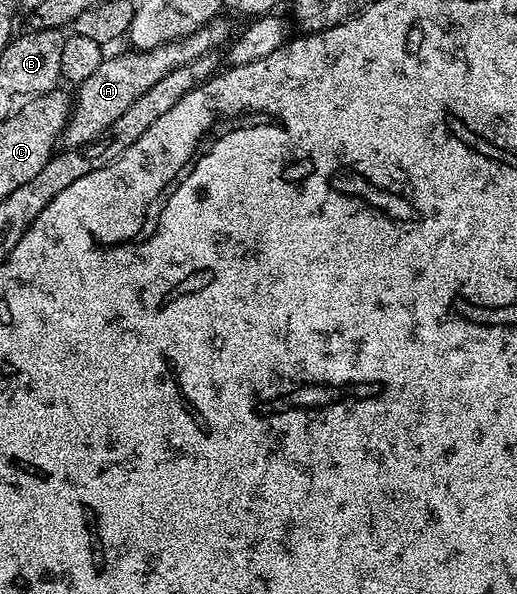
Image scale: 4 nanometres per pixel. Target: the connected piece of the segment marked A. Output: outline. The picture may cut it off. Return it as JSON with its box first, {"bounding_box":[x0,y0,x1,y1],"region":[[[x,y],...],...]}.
{"bounding_box":[61,19,232,148],"region":[[[222,19],[208,21],[203,28],[182,40],[173,40],[155,48],[129,50],[119,56],[107,55],[100,62],[100,67],[77,85],[78,93],[73,93],[70,116],[62,131],[61,143],[67,148],[75,148],[84,142],[92,142],[104,134],[104,130],[108,130],[108,126],[112,126],[112,122],[116,122],[116,118],[120,118],[120,114],[124,114],[124,110],[128,110],[128,106],[132,106],[132,102],[140,98],[148,86],[156,86],[164,74],[172,74],[172,70],[200,58],[205,52],[214,52],[218,47],[221,49],[232,36],[229,22]]]}

